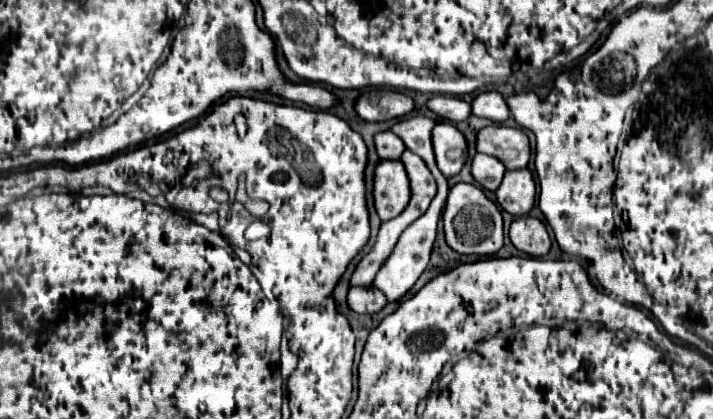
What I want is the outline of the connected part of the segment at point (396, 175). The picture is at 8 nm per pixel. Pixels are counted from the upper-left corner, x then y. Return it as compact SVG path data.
M379 161L375 169L373 197L381 221L395 219L399 213L403 213L407 201L411 199L411 185L401 161Z

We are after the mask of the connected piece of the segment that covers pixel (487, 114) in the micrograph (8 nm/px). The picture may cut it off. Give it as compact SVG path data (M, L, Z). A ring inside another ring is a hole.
M487 91L487 93L477 95L475 101L471 103L471 107L473 107L473 115L491 119L495 123L503 123L509 117L507 101L503 99L503 95L499 91Z

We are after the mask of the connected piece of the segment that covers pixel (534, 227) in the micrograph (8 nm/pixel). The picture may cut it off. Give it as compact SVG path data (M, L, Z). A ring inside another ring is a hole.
M517 217L511 223L509 237L519 251L531 257L543 257L551 249L551 237L547 233L547 227L535 217Z

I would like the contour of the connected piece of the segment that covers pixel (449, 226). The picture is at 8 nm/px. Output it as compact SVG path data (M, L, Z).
M457 183L449 189L447 207L443 213L445 239L457 253L493 255L503 247L503 217L497 205L477 187L469 183Z

